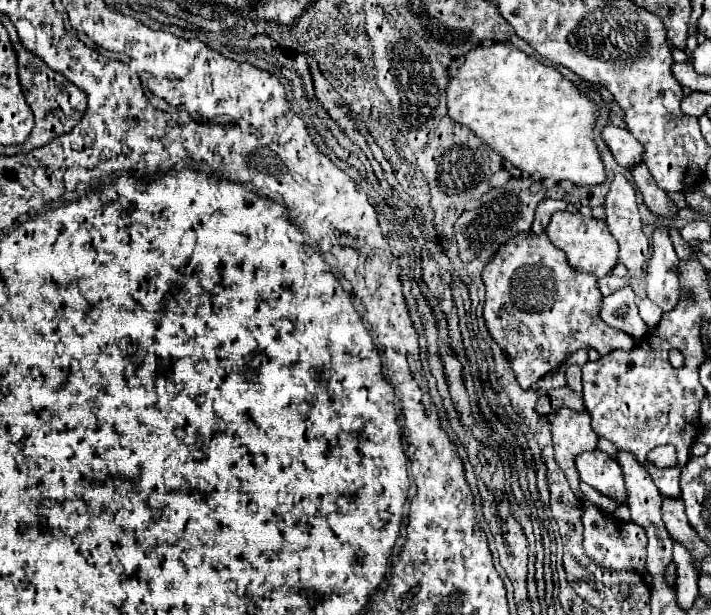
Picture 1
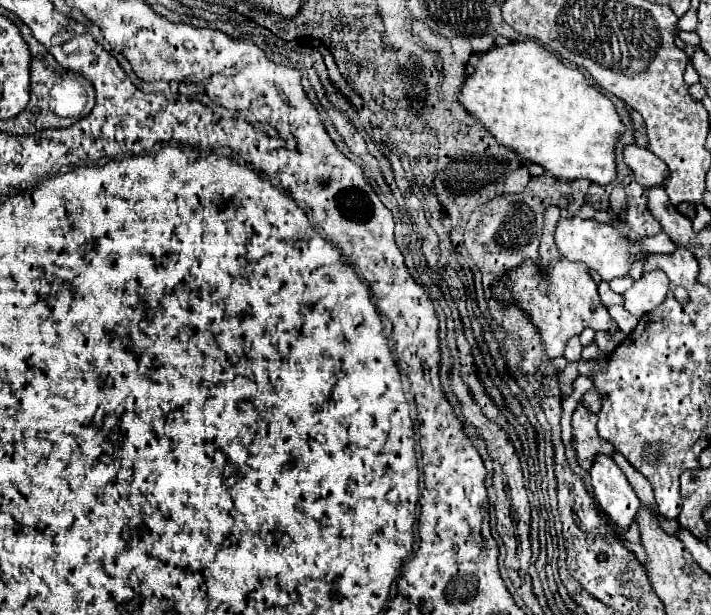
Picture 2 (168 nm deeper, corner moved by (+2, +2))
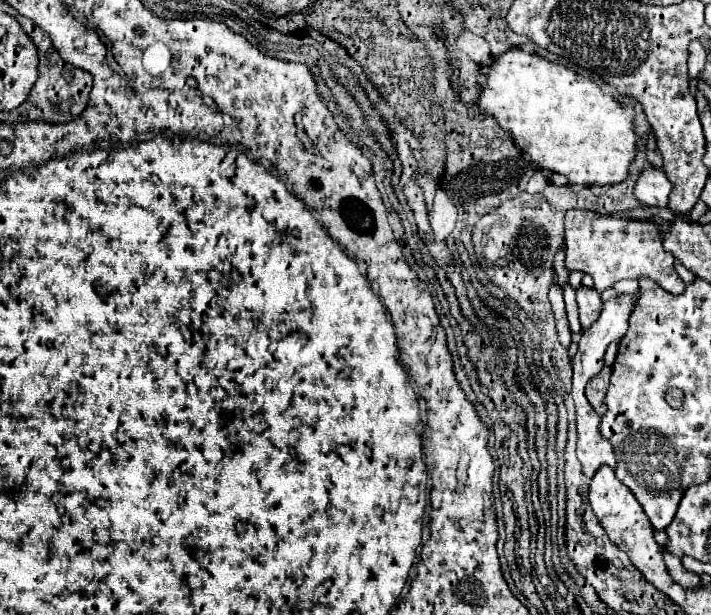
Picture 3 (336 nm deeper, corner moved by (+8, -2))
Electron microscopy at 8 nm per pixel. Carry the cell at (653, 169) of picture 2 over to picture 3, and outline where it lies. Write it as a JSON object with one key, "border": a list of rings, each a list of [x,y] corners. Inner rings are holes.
{"border":[[[647,167],[641,171],[637,185],[635,185],[635,197],[649,207],[667,207],[667,199],[673,185],[665,177],[661,169]]]}

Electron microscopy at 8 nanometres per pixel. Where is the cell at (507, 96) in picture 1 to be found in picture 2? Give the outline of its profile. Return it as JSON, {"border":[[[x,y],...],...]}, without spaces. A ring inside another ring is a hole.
{"border":[[[535,41],[509,43],[483,53],[475,73],[461,87],[461,105],[505,147],[565,181],[589,179],[597,185],[617,177],[615,145],[625,125],[609,97],[597,91],[579,69],[561,63]]]}

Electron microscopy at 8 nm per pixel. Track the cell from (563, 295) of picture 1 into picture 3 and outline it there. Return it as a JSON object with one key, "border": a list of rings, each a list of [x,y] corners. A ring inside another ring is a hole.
{"border":[[[579,285],[575,289],[575,293],[577,293],[581,329],[585,331],[597,321],[601,309],[603,309],[603,301],[601,301],[601,297],[599,297],[599,293],[595,289],[589,289],[589,287],[583,287],[583,285]]]}

